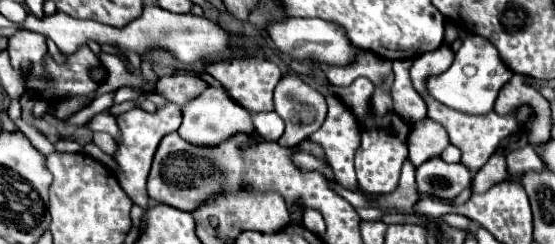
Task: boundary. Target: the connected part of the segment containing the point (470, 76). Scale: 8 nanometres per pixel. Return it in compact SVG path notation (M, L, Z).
M467 35L461 49L455 53L453 65L441 75L431 75L425 87L433 99L437 99L439 103L445 103L455 111L469 113L469 115L487 115L489 111L493 111L493 105L501 87L511 77L513 77L513 71L507 69L503 59L499 59L499 51L495 51L495 45L491 41L479 35Z

